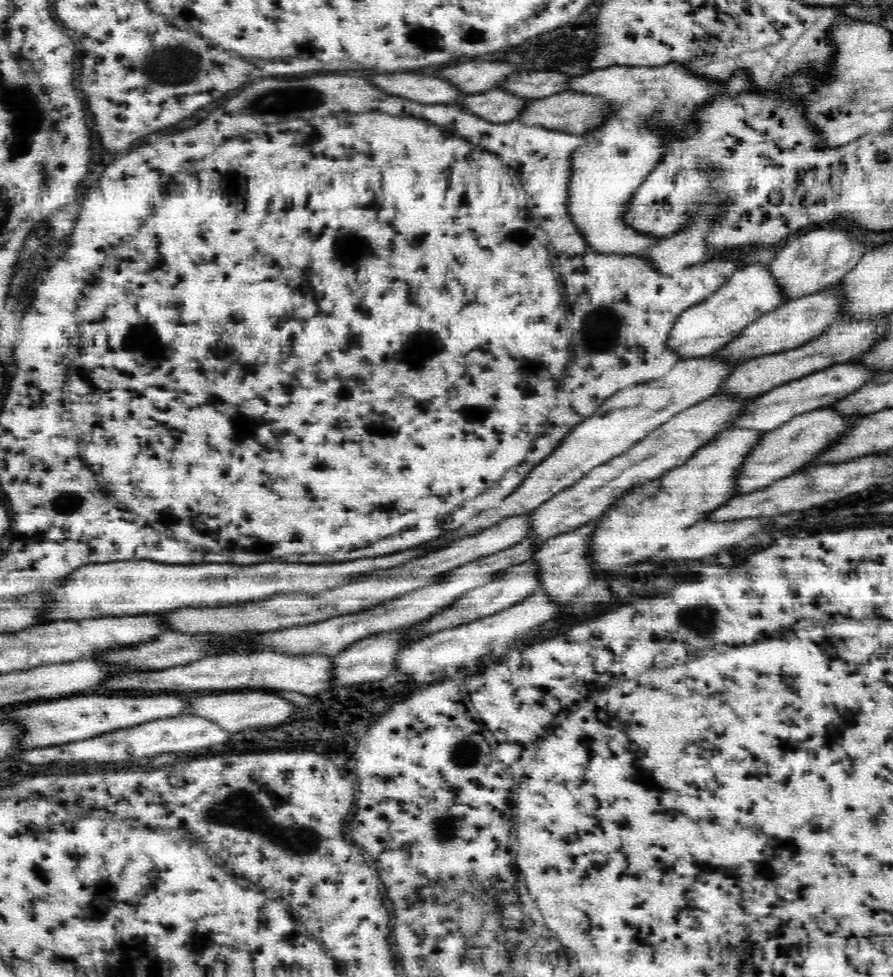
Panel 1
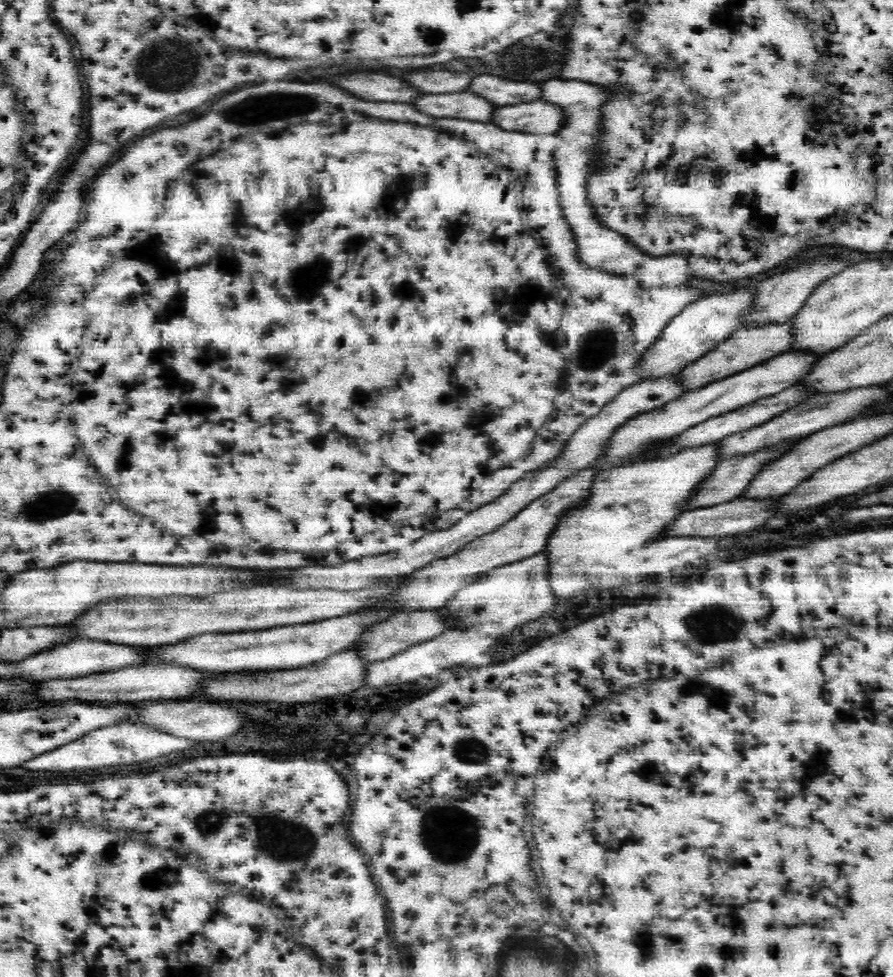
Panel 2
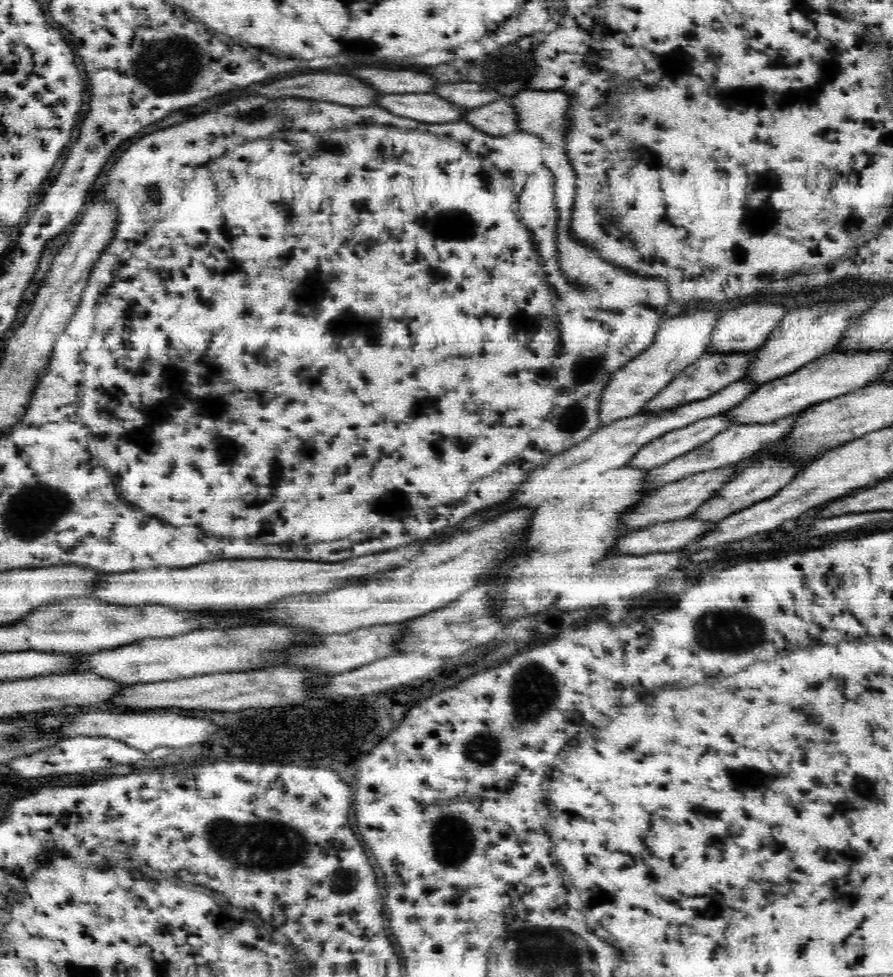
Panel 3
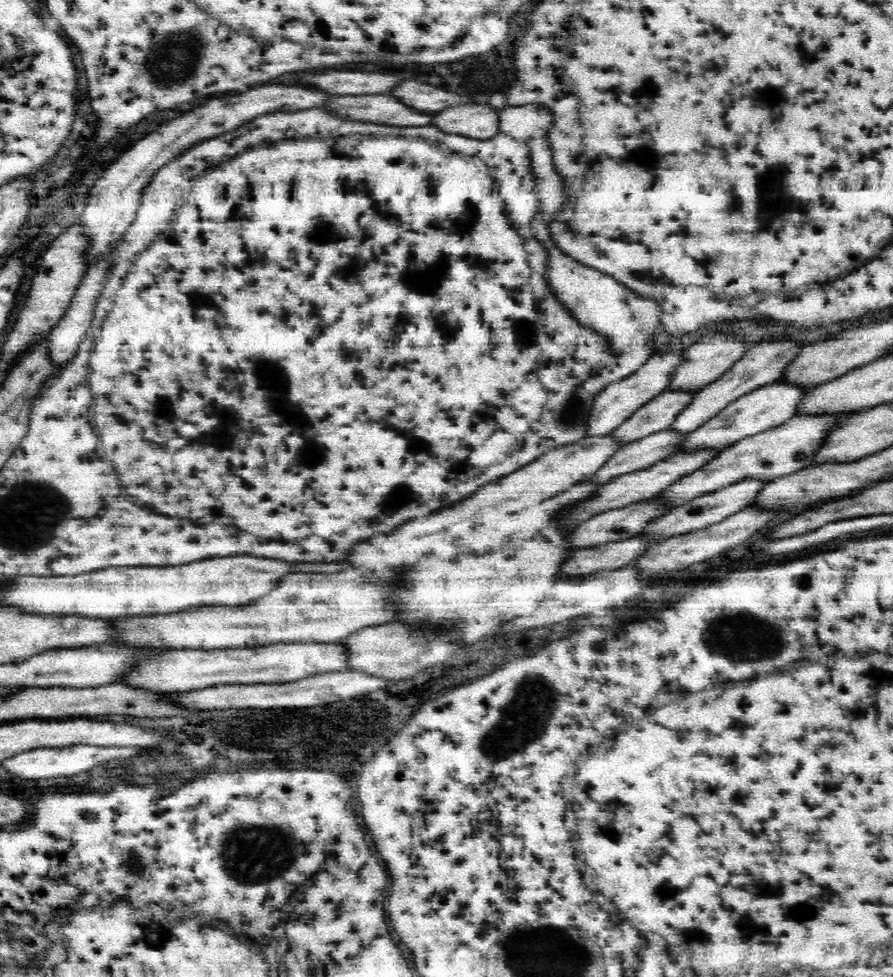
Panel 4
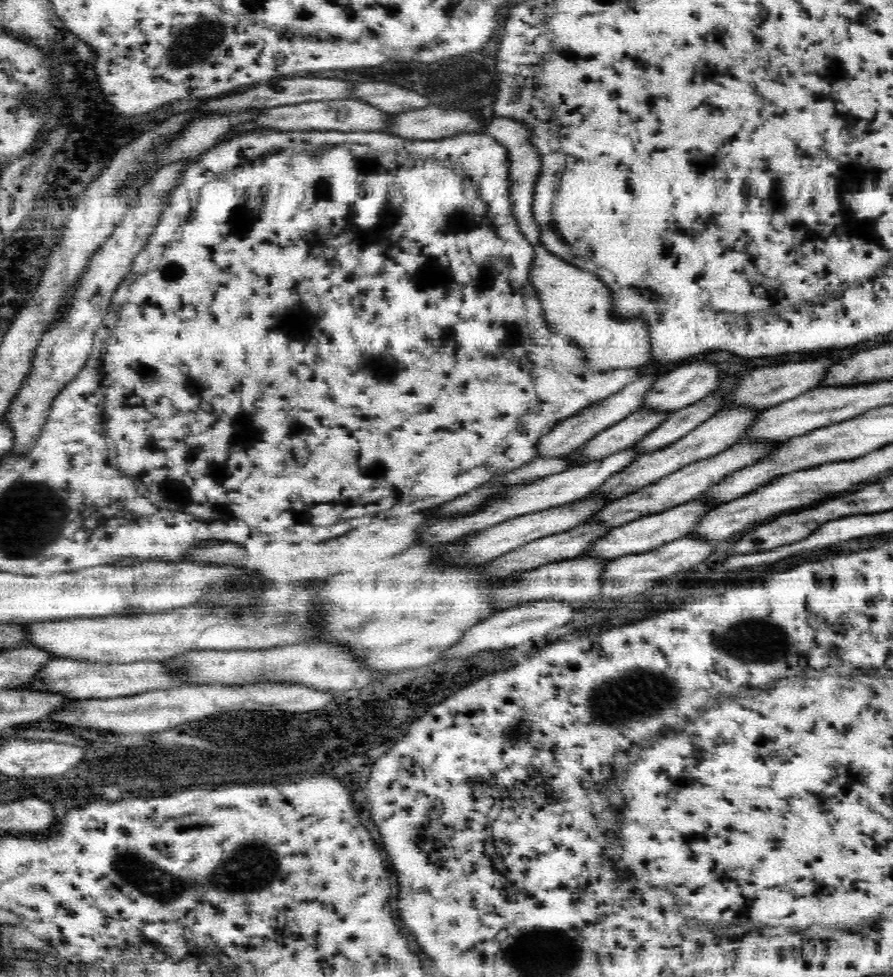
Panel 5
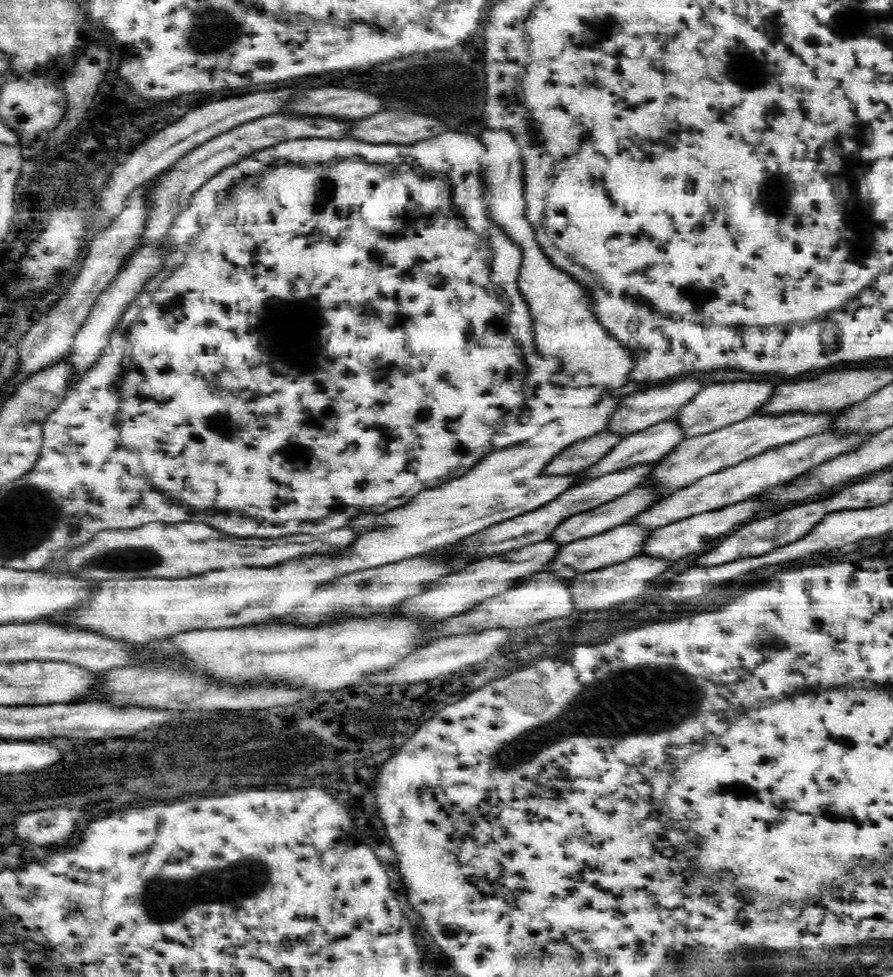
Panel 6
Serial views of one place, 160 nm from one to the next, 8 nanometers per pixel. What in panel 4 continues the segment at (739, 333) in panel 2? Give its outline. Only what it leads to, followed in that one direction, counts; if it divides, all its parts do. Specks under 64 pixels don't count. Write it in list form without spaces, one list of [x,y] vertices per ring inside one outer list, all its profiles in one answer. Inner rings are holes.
[[[666,389],[610,433],[614,435],[614,439],[622,441],[622,444],[628,444],[667,429],[672,426],[678,414],[694,400],[694,396],[696,393]]]

